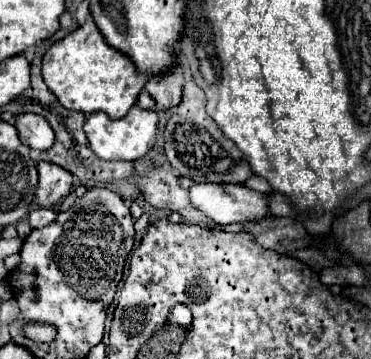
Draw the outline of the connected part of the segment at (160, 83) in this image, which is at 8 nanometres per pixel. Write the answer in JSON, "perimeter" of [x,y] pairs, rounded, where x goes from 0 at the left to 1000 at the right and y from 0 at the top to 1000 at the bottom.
{"perimeter":[[[472,184],[434,217],[402,217],[391,245],[418,279],[423,306],[456,306],[482,295],[493,267],[493,189]]]}

